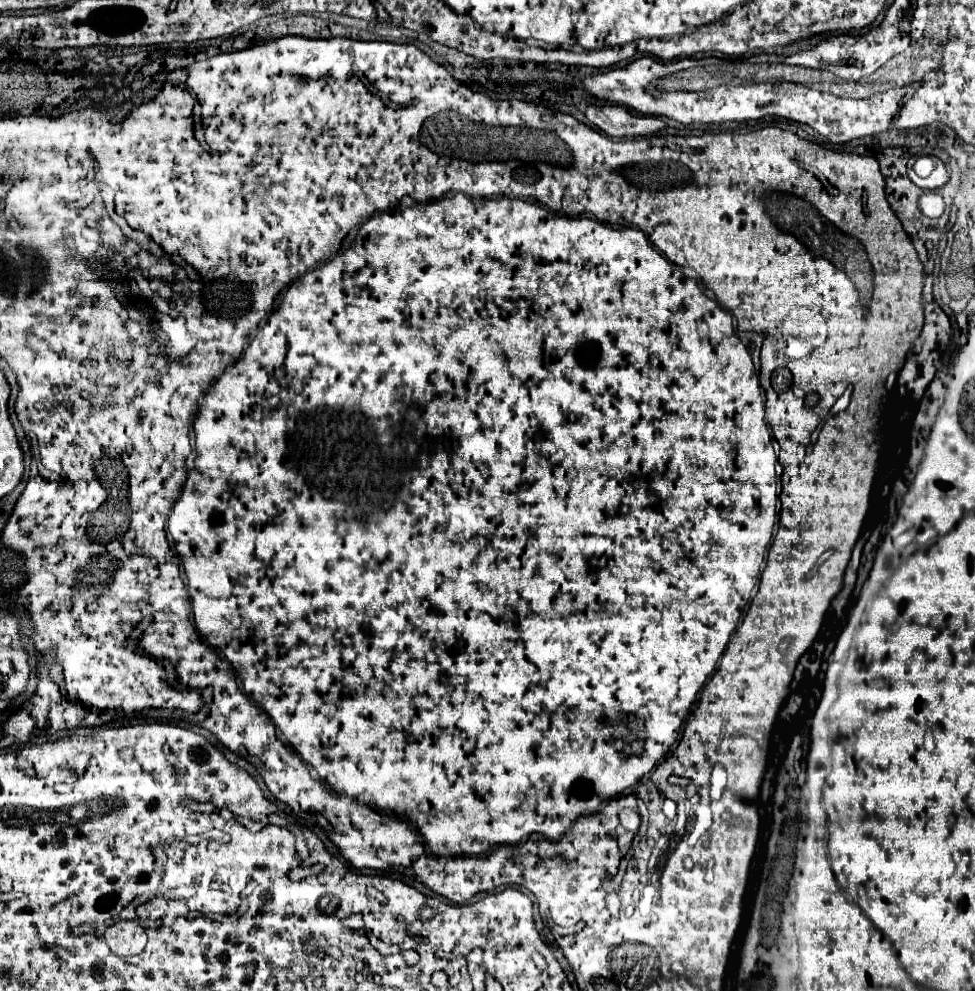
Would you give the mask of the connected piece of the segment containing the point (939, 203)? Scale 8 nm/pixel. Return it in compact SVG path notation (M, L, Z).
M930 190L930 192L924 192L918 200L920 204L920 210L924 216L928 218L940 218L944 214L944 198L936 192L936 190Z

